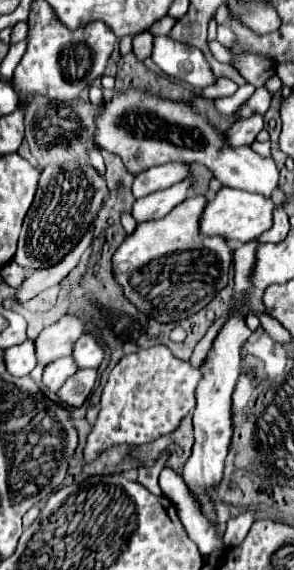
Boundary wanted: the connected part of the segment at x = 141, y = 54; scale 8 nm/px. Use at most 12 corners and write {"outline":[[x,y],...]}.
{"outline":[[137,33],[133,53],[139,61],[151,57],[153,35]]}

